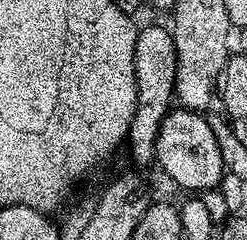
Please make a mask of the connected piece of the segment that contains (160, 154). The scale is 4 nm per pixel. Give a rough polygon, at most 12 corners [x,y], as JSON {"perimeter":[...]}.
{"perimeter":[[175,107],[154,164],[183,189],[223,180],[223,149],[202,112]]}

